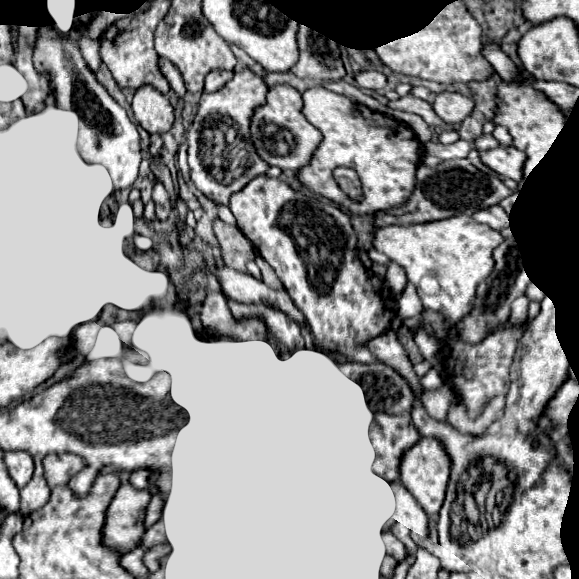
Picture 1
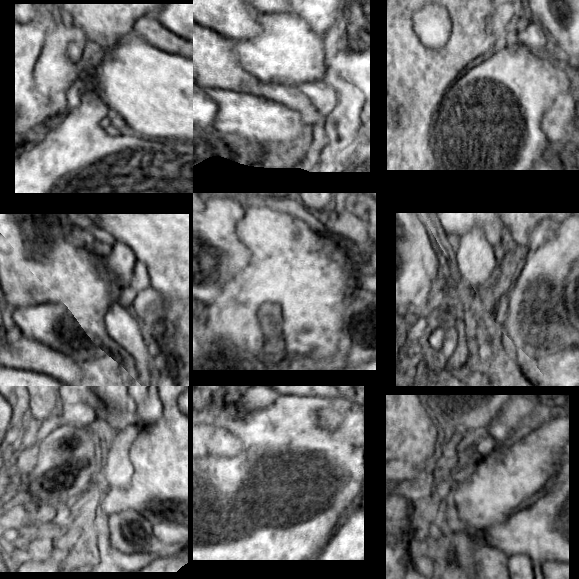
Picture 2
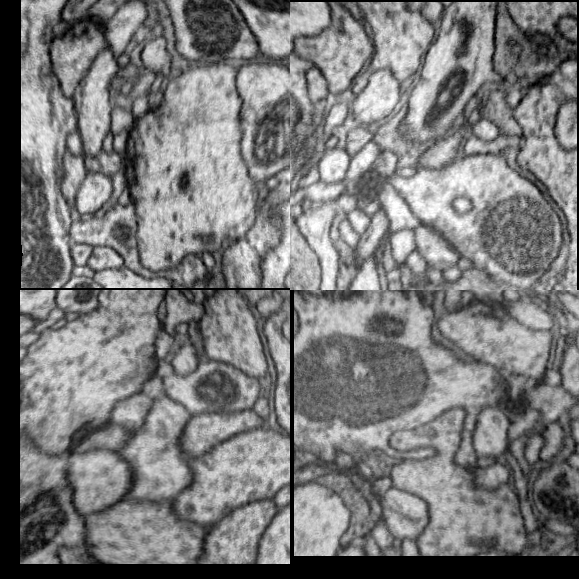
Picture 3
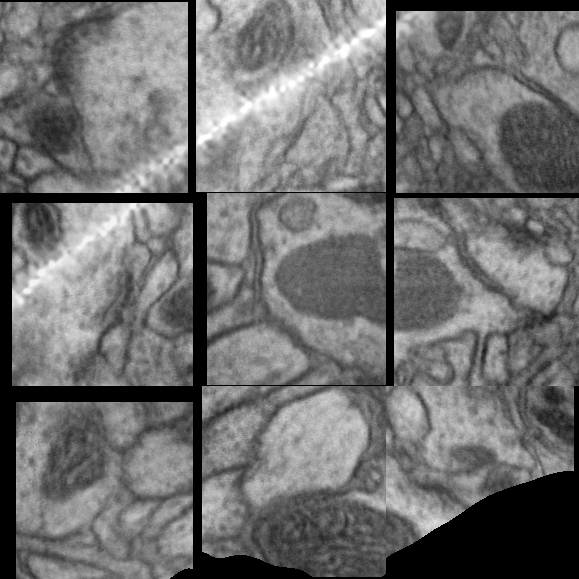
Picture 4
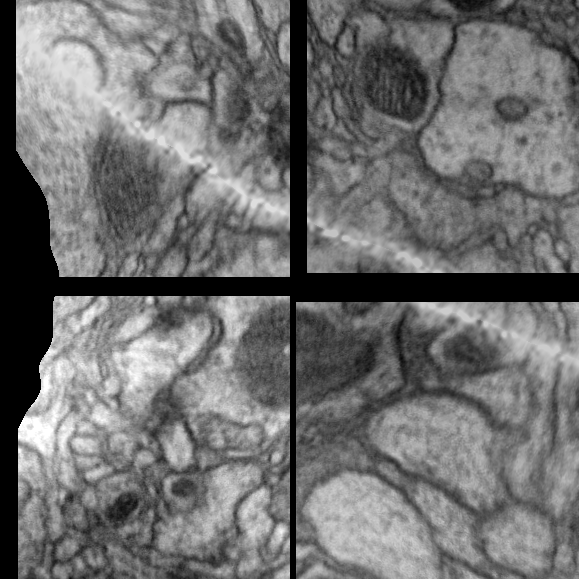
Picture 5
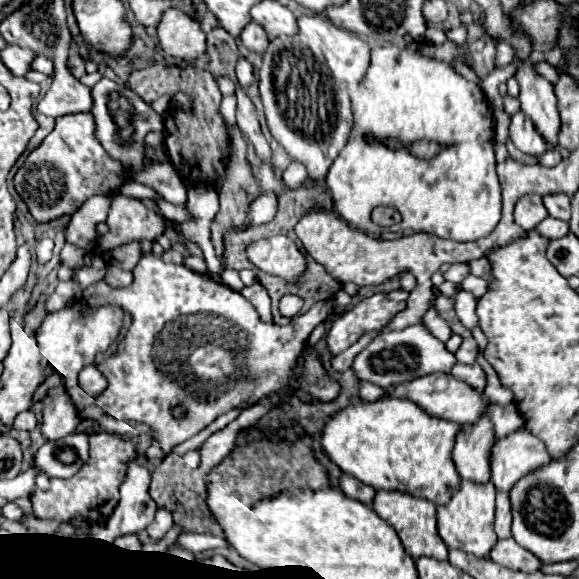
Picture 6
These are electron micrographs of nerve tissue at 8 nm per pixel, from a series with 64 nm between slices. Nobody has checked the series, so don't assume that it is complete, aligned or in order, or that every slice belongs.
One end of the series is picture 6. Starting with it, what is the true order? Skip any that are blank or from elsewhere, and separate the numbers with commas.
6, 5, 3, 4, 2, 1

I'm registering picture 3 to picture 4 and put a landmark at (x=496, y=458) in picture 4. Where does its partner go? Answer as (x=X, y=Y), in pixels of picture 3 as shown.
(x=498, y=547)

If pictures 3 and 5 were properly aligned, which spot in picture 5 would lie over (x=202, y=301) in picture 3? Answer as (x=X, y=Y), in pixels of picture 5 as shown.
(x=510, y=245)

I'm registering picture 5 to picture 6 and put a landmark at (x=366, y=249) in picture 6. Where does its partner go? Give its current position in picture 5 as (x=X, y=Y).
(x=462, y=207)

